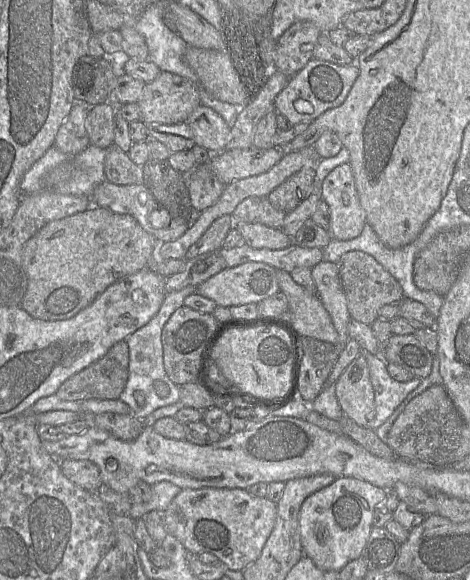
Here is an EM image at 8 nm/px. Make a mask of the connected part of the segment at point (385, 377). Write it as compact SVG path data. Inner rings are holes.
M361 350L365 356L370 373L370 380L375 396L375 418L369 429L376 430L384 424L407 396L421 383L422 378L414 377L408 382L394 380L387 371L386 361L382 356Z

